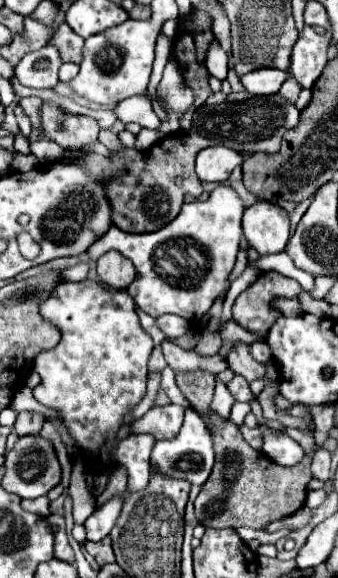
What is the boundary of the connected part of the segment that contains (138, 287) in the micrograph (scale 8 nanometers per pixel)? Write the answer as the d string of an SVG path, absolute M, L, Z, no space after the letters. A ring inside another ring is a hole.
M217 186L205 202L195 200L183 204L179 216L165 228L151 234L125 234L119 232L119 228L111 228L111 232L91 244L85 254L89 260L97 260L107 250L121 252L133 262L137 270L137 278L127 288L127 292L143 312L155 318L161 314L177 314L193 324L199 324L203 314L211 308L213 300L229 288L227 276L233 270L239 252L243 210L243 200L231 186ZM157 248L171 256L173 264L181 272L179 278L169 276L159 264L155 264ZM191 260L195 264L191 264Z

